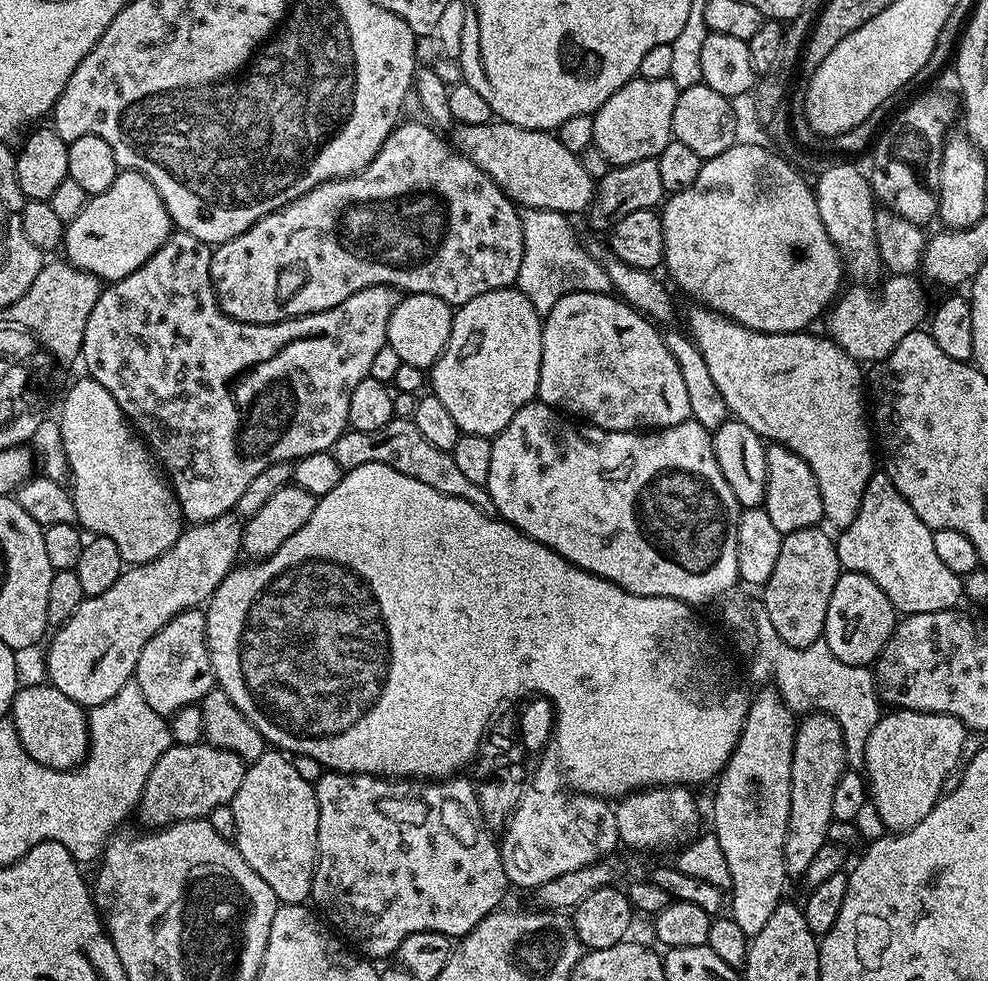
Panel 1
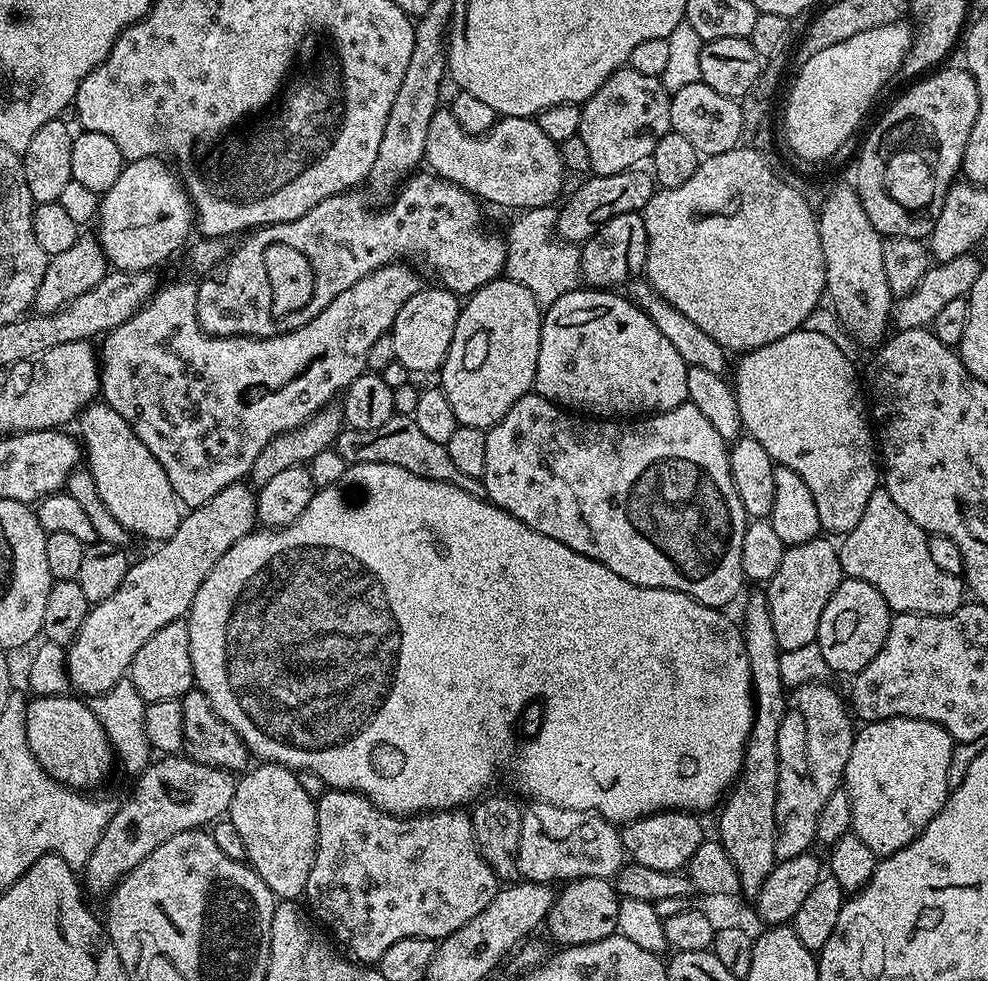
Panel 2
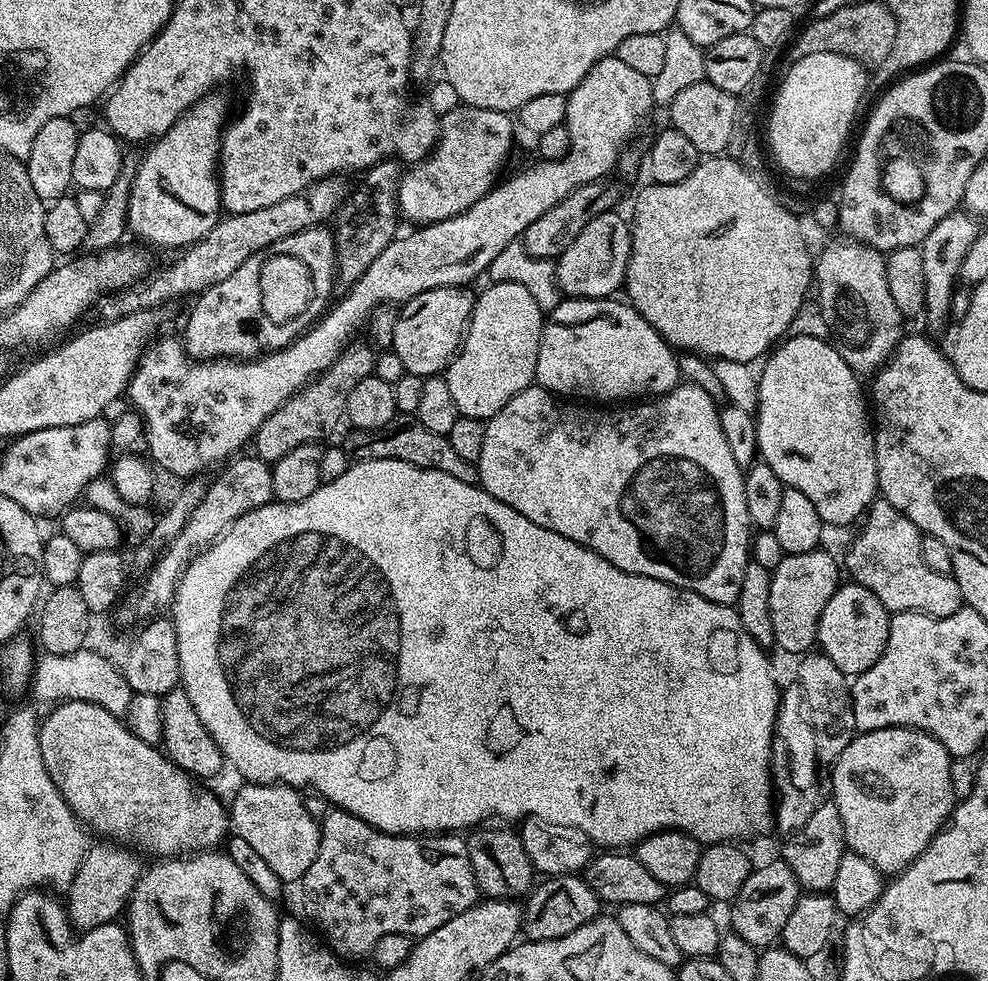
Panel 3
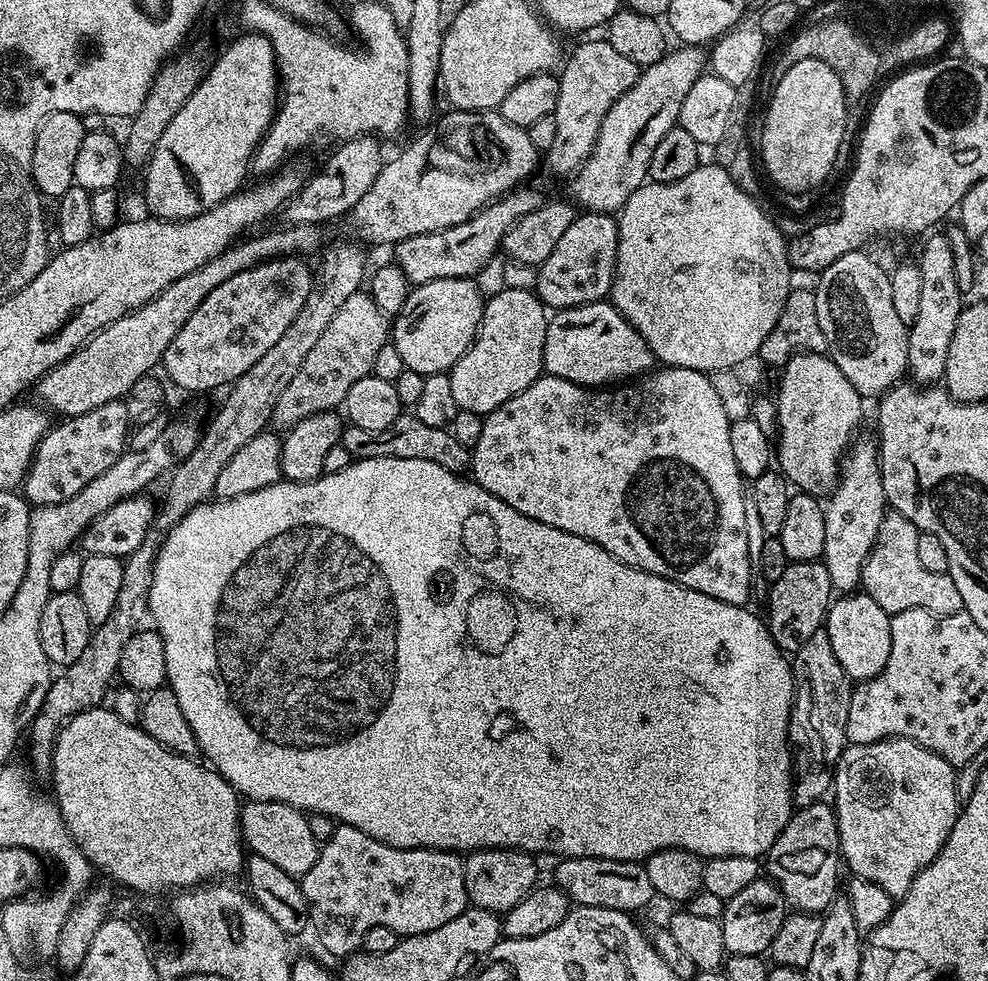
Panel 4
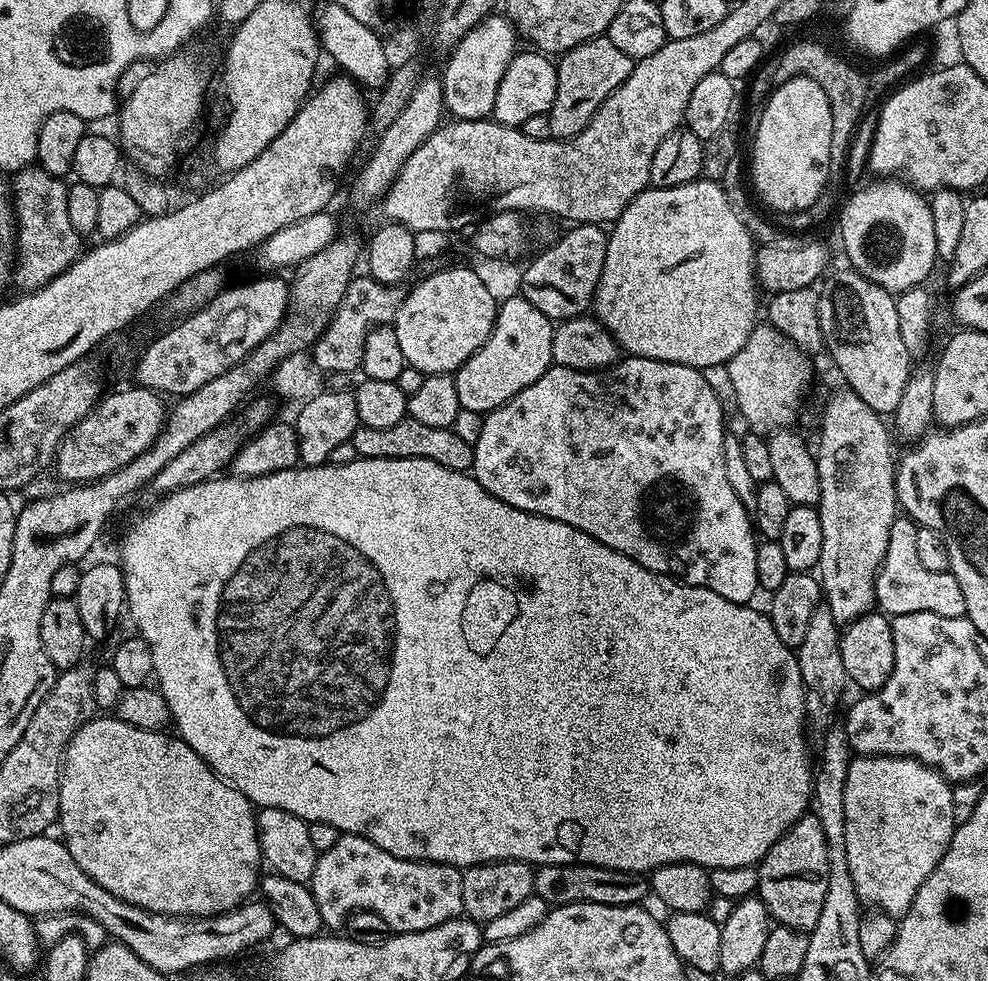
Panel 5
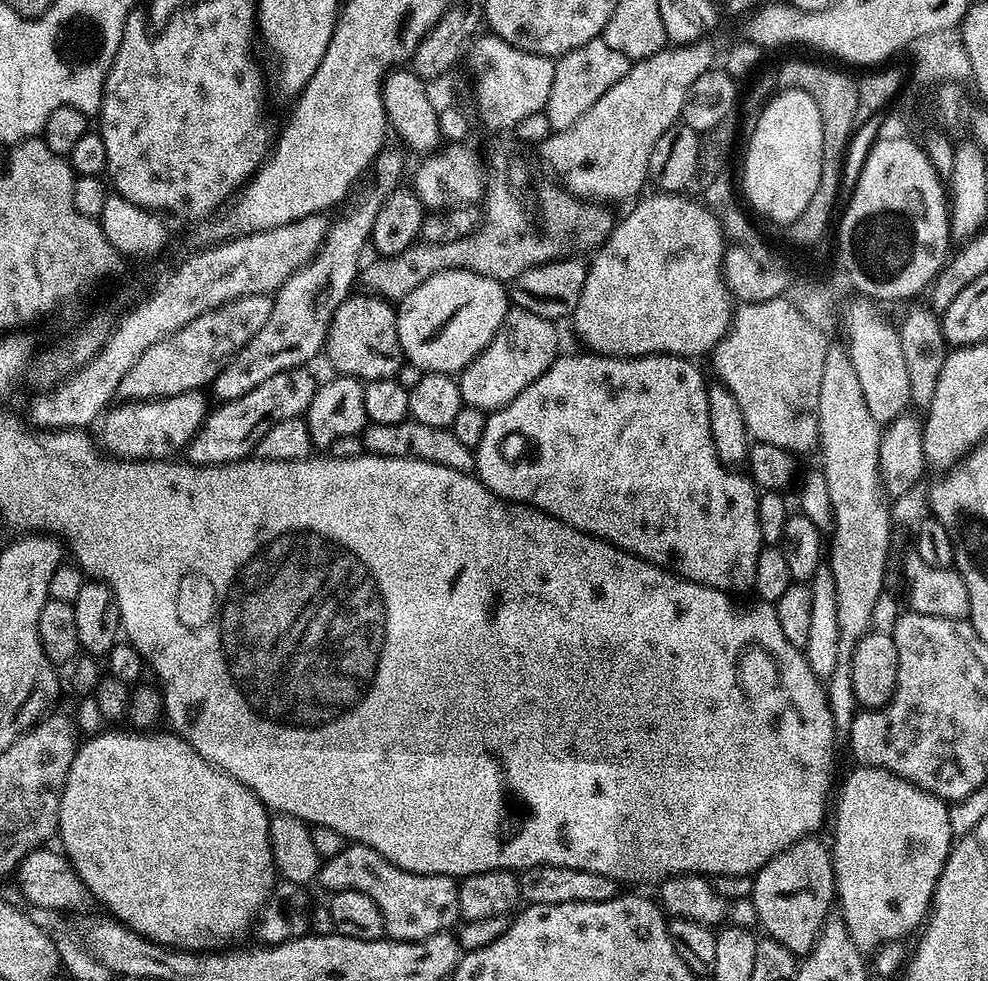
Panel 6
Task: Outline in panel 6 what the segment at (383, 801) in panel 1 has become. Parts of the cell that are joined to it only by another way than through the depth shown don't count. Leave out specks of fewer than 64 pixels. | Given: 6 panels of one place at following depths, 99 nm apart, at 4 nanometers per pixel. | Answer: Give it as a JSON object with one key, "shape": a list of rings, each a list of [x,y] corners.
{"shape":[[[349,843],[344,847],[348,848],[321,863],[318,884],[325,888],[325,893],[353,888],[362,894],[370,894],[370,898],[378,902],[378,910],[382,910],[385,933],[393,940],[421,940],[457,927],[460,886],[453,877],[407,872],[365,844]]]}

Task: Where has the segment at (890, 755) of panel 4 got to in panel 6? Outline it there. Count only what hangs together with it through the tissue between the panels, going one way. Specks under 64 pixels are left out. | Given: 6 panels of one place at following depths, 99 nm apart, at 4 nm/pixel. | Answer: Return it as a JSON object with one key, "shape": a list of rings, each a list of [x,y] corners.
{"shape":[[[863,766],[853,769],[845,778],[844,785],[842,780],[834,800],[836,829],[830,839],[830,851],[838,911],[846,922],[846,930],[850,930],[854,946],[858,946],[860,952],[871,954],[886,942],[908,938],[912,931],[915,933],[925,923],[932,907],[936,883],[952,851],[954,837],[945,801],[890,770]]]}

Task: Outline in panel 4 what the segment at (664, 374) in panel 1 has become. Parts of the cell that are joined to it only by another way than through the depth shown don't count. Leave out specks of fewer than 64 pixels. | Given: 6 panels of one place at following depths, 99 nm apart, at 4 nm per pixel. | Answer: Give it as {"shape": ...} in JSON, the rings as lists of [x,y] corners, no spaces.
{"shape":[[[610,302],[562,308],[549,319],[546,326],[546,346],[544,347],[544,372],[547,375],[566,378],[566,382],[574,382],[584,388],[601,389],[615,385],[617,382],[631,381],[641,374],[653,371],[653,368],[654,357],[650,346]]]}

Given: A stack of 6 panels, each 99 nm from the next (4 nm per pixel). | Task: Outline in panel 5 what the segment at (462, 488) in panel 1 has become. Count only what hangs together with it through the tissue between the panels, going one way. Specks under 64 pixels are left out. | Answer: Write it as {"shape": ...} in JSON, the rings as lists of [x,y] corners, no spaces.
{"shape":[[[410,418],[396,423],[395,426],[386,426],[382,430],[378,430],[374,426],[361,426],[352,435],[351,441],[357,457],[365,460],[370,458],[426,458],[438,462],[438,466],[446,466],[450,470],[459,472],[468,472],[474,462],[473,445],[462,442],[462,438],[458,438],[458,434],[454,434],[451,428],[426,426],[424,423],[414,422]]]}

